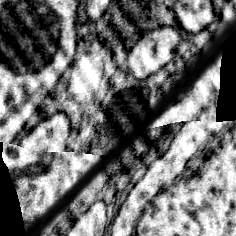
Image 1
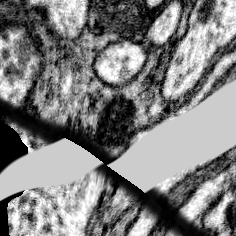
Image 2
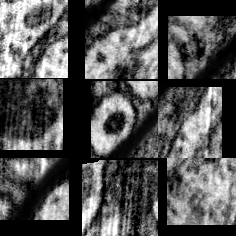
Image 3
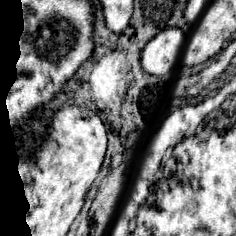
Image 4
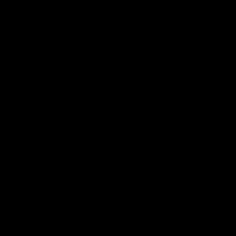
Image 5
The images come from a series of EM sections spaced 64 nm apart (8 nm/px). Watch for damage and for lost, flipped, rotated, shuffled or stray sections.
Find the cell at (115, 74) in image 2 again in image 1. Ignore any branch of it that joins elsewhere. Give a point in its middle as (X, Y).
(152, 53)

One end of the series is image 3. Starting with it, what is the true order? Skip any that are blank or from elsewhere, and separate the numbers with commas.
3, 1, 4, 2

